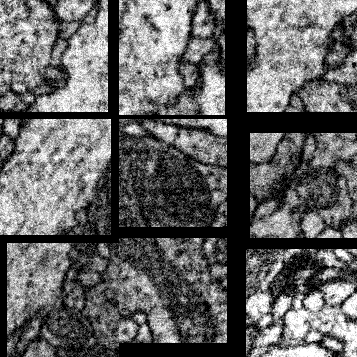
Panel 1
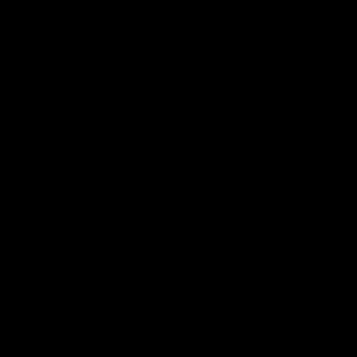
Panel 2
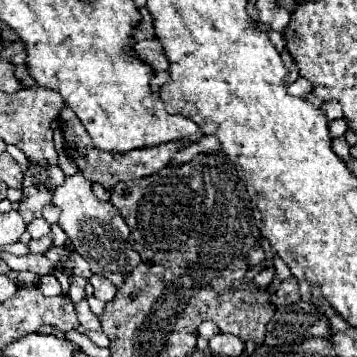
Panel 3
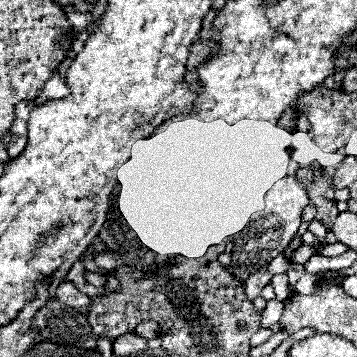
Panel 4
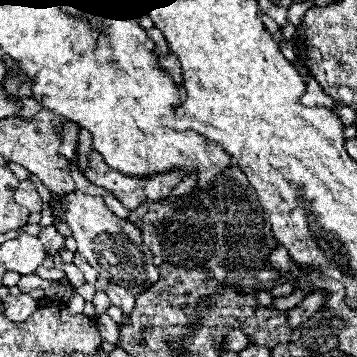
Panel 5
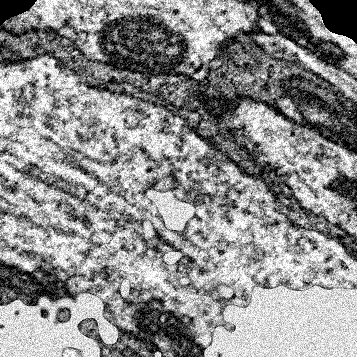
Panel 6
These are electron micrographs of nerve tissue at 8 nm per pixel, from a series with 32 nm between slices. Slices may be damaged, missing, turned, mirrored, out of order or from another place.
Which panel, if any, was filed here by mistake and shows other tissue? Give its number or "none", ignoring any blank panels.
6

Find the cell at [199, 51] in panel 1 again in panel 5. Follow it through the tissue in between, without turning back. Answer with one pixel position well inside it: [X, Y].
[171, 65]

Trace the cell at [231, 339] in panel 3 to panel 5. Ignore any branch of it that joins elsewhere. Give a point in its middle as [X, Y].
[259, 355]

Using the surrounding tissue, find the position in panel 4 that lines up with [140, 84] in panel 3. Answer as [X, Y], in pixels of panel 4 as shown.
[216, 84]

